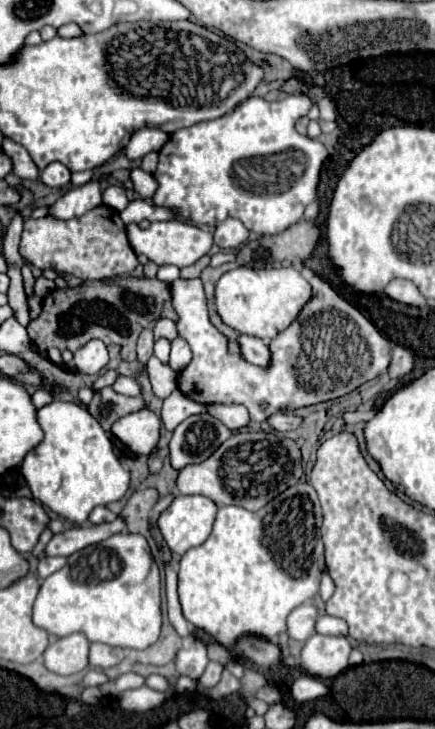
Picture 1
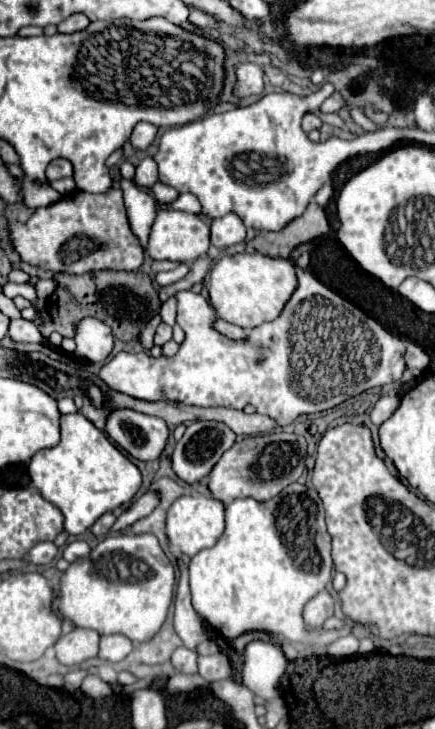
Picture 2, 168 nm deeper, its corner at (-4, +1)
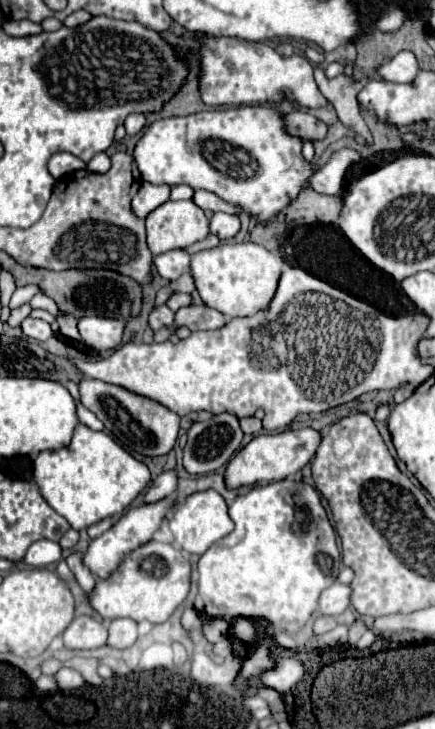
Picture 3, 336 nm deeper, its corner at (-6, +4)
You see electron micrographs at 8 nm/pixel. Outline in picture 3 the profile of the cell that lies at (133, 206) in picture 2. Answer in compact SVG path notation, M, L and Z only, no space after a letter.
M143 183L141 189L137 191L137 195L133 197L133 211L137 217L147 217L153 209L157 209L159 205L163 205L169 199L171 187L169 185L151 185L151 183Z

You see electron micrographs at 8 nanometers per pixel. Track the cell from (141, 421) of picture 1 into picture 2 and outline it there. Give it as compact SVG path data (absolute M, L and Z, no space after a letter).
M133 410L111 412L105 432L127 454L145 462L157 460L169 438L169 428L165 420Z

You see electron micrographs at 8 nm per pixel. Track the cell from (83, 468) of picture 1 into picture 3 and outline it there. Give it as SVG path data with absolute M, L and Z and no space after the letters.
M77 425L67 447L39 453L33 477L45 501L77 531L87 529L105 517L121 515L151 481L147 465L133 459L107 433L91 431L85 425Z

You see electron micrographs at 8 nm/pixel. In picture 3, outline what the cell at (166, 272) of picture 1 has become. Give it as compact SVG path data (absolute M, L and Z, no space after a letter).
M173 249L153 259L157 273L167 281L175 281L185 271L189 271L189 261L191 261L191 255L185 249Z

